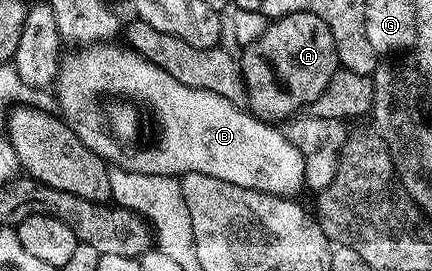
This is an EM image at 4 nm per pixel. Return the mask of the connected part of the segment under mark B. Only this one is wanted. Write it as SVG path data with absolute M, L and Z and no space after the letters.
M89 44L78 49L81 50L78 54L60 63L55 74L56 109L60 117L73 129L75 136L110 167L147 176L215 176L227 180L227 184L239 184L239 188L278 196L293 196L297 189L302 189L305 161L288 137L277 131L280 129L276 125L264 122L248 109L215 92L181 84L175 76L163 72L163 68L151 64L151 60L128 45L111 45Z

